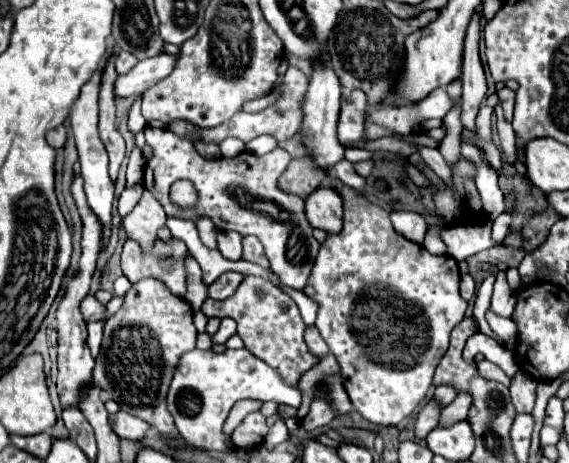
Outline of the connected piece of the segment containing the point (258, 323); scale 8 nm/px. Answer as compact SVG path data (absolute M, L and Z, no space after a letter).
M246 276L242 286L230 298L222 302L214 302L208 298L202 304L202 312L208 318L216 316L216 318L236 320L238 336L242 338L244 346L256 358L272 366L280 374L280 378L294 388L298 388L298 380L302 378L302 374L320 362L318 356L314 356L306 346L306 340L304 340L306 324L302 322L298 306L286 292L282 292L280 288L276 288L264 278Z

